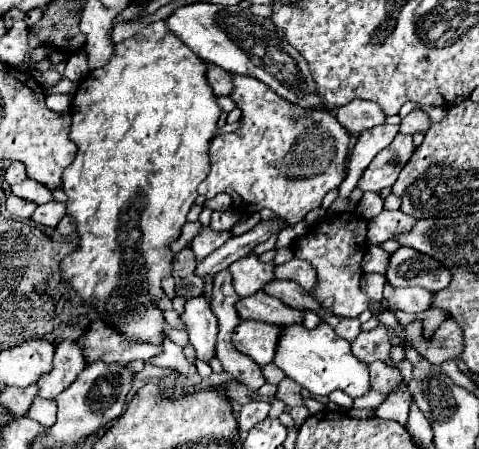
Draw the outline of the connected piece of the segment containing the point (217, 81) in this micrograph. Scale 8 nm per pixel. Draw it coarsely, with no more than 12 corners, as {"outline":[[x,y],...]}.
{"outline":[[205,62],[205,74],[213,92],[231,94],[231,76]]}

